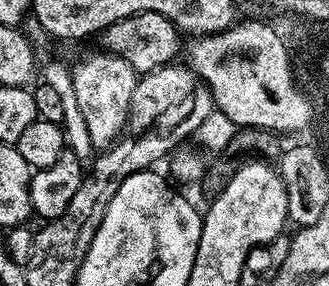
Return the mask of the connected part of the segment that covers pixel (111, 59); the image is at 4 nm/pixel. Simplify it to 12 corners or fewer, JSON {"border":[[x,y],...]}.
{"border":[[124,58],[73,65],[76,101],[93,147],[130,118],[140,79]]}

